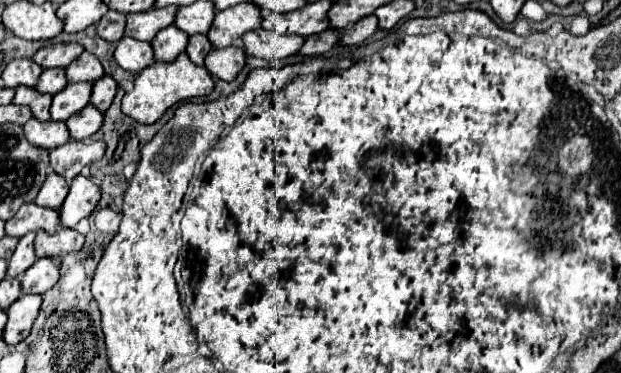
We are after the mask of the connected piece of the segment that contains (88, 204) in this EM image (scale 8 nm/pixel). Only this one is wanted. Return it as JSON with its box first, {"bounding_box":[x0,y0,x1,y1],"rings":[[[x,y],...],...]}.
{"bounding_box":[60,174,102,226],"rings":[[[78,174],[72,184],[70,184],[70,192],[60,208],[60,220],[62,226],[76,226],[82,218],[90,216],[94,212],[94,208],[98,206],[102,198],[100,188],[84,174]]]}

